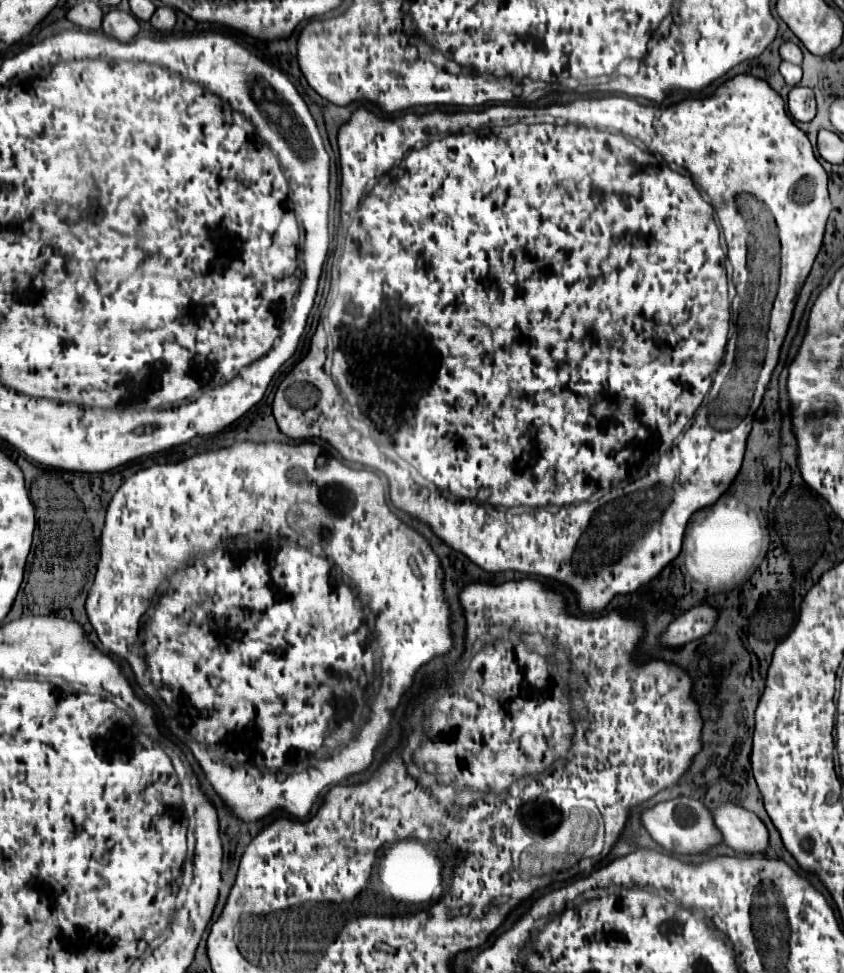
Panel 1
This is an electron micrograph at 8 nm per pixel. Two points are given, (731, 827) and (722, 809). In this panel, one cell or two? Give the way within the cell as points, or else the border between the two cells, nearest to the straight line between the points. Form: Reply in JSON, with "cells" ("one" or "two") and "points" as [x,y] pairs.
{"cells":"one","points":[[723,818]]}

